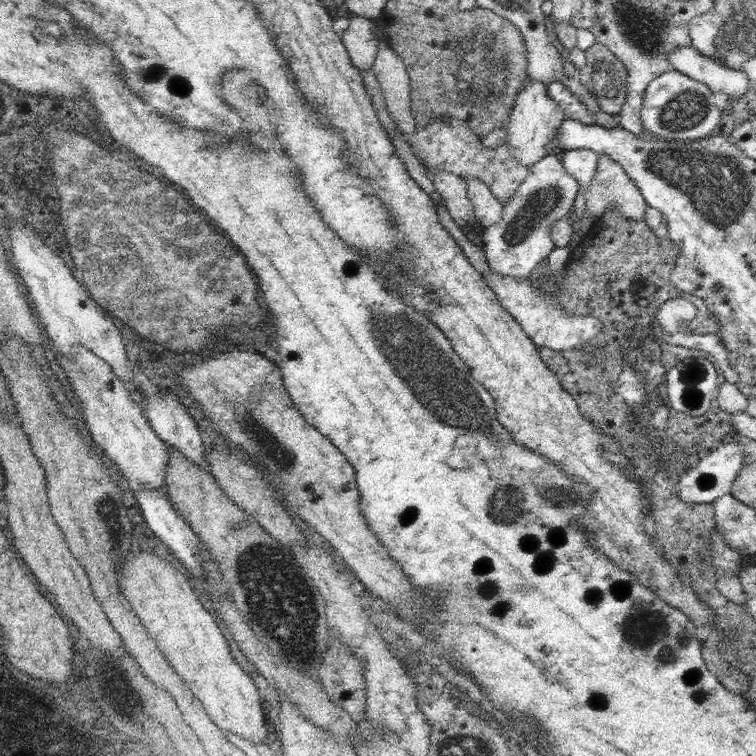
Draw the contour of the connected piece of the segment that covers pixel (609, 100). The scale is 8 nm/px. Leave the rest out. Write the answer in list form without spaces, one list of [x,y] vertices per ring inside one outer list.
[[[603,43],[592,44],[584,54],[587,61],[580,70],[581,83],[604,112],[617,116],[626,98],[628,70]]]

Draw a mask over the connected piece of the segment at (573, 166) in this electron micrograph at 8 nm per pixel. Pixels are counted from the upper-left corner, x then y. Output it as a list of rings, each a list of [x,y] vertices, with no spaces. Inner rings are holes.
[[[572,149],[560,153],[563,165],[568,174],[571,174],[583,186],[584,190],[590,186],[598,166],[598,153],[588,149]]]

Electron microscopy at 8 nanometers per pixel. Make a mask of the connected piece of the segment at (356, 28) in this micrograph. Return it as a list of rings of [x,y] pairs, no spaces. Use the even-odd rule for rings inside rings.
[[[355,15],[350,19],[348,28],[341,36],[342,43],[348,51],[351,63],[360,70],[370,70],[377,55],[379,39],[375,34],[376,20]]]

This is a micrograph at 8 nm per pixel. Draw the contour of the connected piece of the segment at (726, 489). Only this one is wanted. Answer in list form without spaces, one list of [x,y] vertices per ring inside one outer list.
[[[729,439],[718,446],[714,452],[710,452],[692,468],[688,468],[680,480],[674,484],[674,491],[678,493],[681,501],[690,502],[713,502],[716,498],[729,494],[732,490],[732,484],[738,476],[738,472],[744,466],[744,447],[735,439]]]

